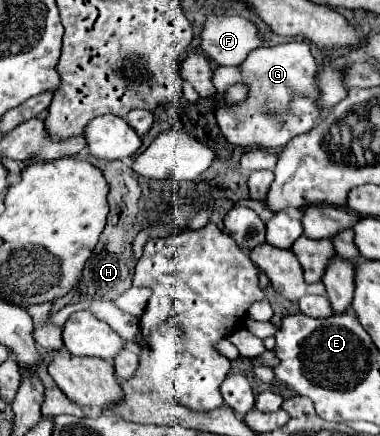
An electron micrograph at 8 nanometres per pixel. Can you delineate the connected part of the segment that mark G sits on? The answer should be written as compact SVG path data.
M308 40L278 44L272 48L256 48L240 66L218 66L214 72L218 94L222 94L226 86L234 82L246 82L250 86L250 94L244 102L236 106L220 104L216 108L216 120L224 138L242 148L274 150L284 148L294 136L310 132L310 128L314 128L316 120L322 116L314 104L318 98L316 72L318 64L312 56L312 44Z

